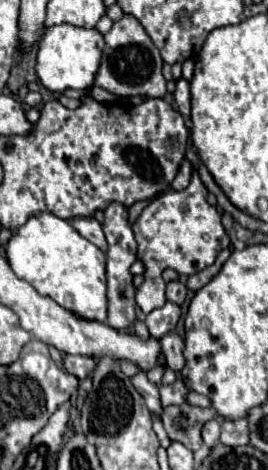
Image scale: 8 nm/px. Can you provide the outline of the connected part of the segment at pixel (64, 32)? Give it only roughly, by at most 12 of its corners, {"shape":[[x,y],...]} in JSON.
{"shape":[[71,24],[39,40],[41,84],[51,92],[89,90],[103,36]]}

